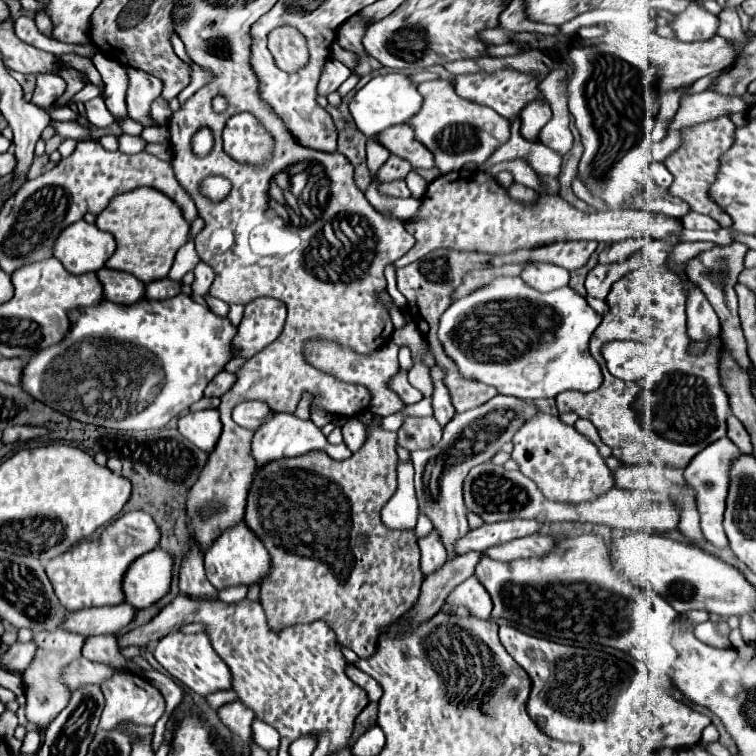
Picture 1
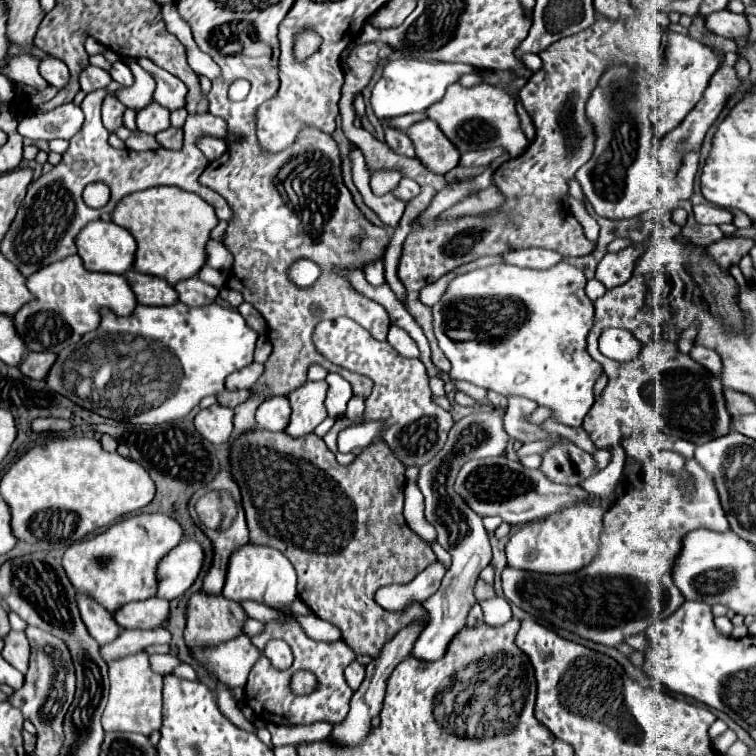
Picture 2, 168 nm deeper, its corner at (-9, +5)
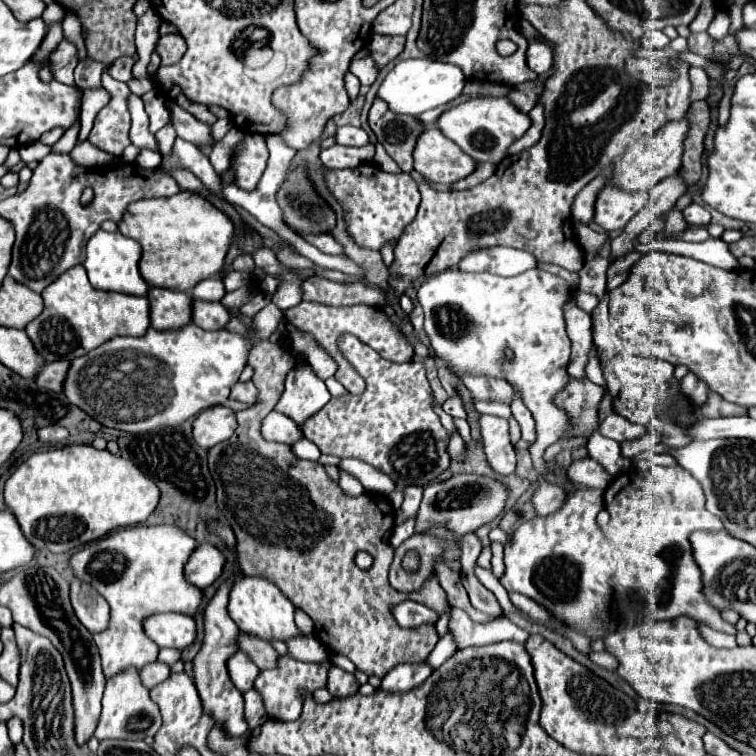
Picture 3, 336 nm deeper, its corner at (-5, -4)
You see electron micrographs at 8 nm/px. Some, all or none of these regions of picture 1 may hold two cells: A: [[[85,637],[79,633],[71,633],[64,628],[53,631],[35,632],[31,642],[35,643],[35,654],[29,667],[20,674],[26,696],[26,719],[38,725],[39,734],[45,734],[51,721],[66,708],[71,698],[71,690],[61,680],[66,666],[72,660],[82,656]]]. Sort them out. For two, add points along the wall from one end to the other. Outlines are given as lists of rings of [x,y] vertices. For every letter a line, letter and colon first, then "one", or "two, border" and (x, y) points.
A: one

